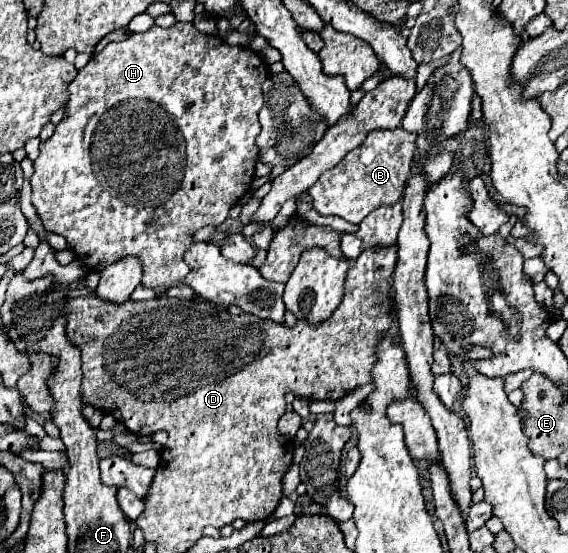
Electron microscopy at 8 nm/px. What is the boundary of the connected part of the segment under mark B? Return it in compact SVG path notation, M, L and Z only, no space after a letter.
M402 127L370 133L364 143L352 149L336 167L324 171L308 191L312 207L320 215L338 215L350 223L360 223L380 205L396 203L402 197L402 183L410 177L416 155L416 133Z

